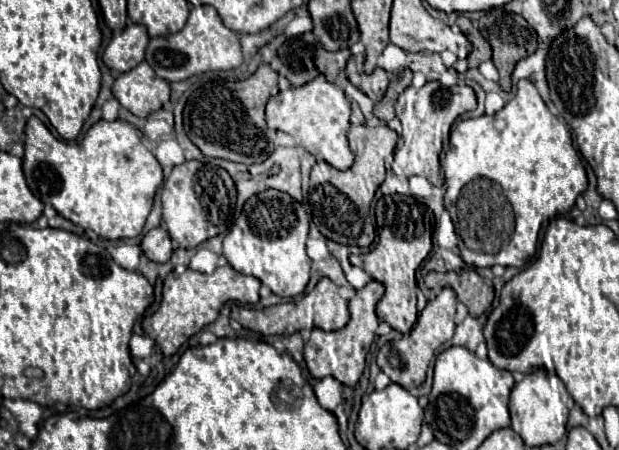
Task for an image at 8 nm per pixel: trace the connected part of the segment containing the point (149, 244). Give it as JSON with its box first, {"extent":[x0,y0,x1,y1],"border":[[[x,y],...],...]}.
{"extent":[141,227,173,263],"border":[[[155,227],[155,229],[151,229],[151,231],[143,237],[141,249],[143,249],[143,253],[145,253],[151,261],[167,263],[169,257],[171,257],[171,253],[173,253],[173,243],[171,243],[169,233],[167,233],[163,227]]]}

